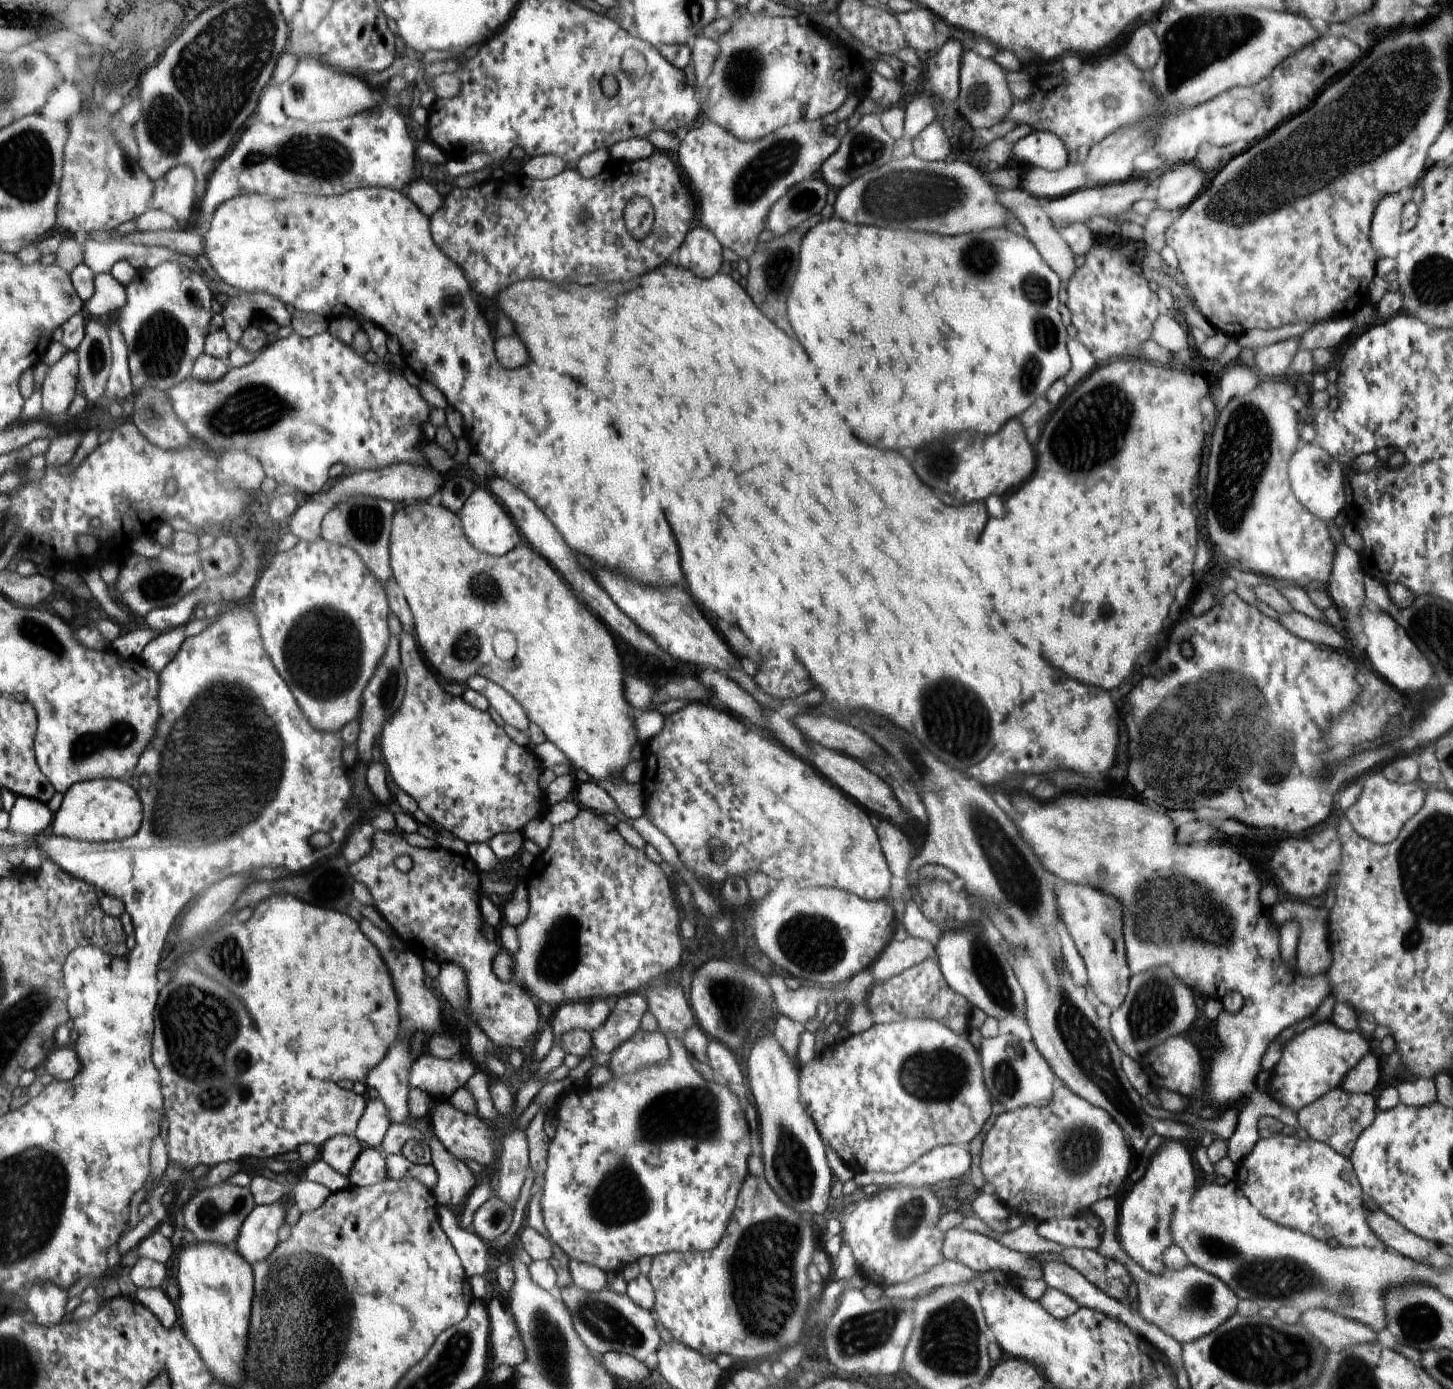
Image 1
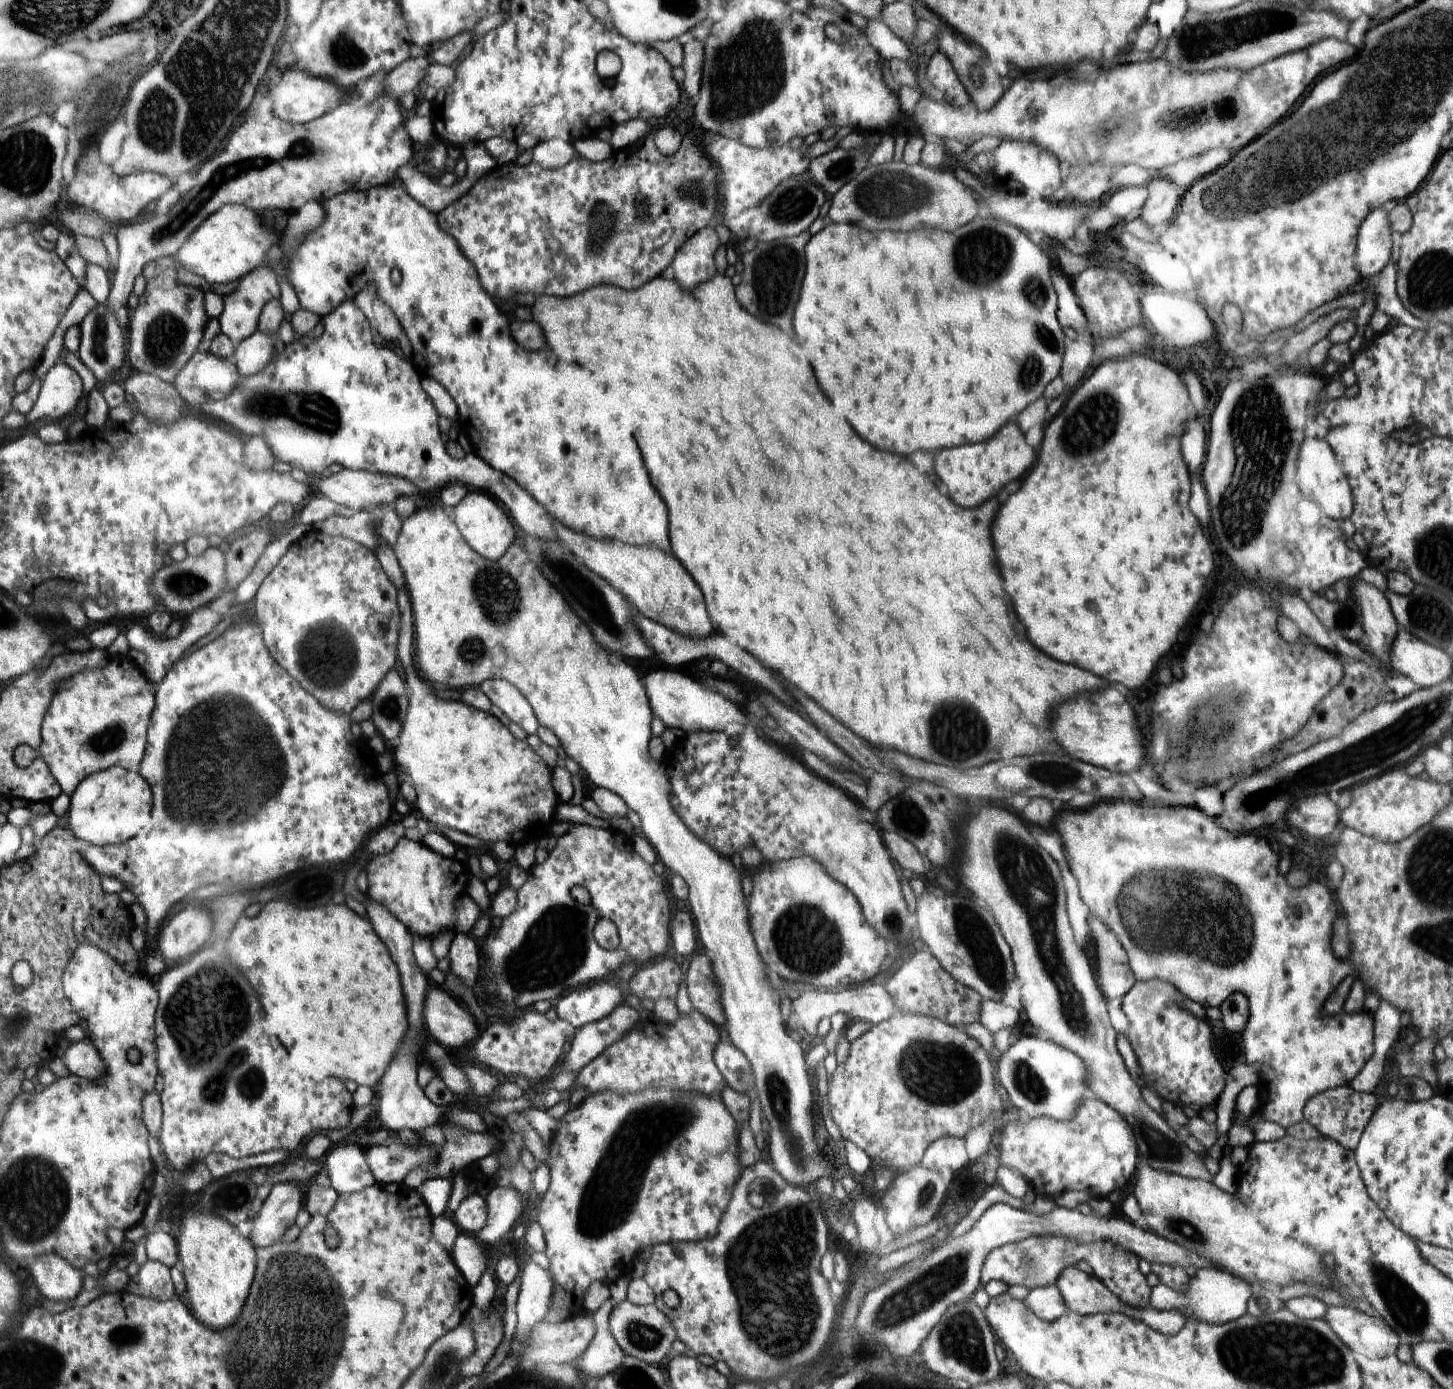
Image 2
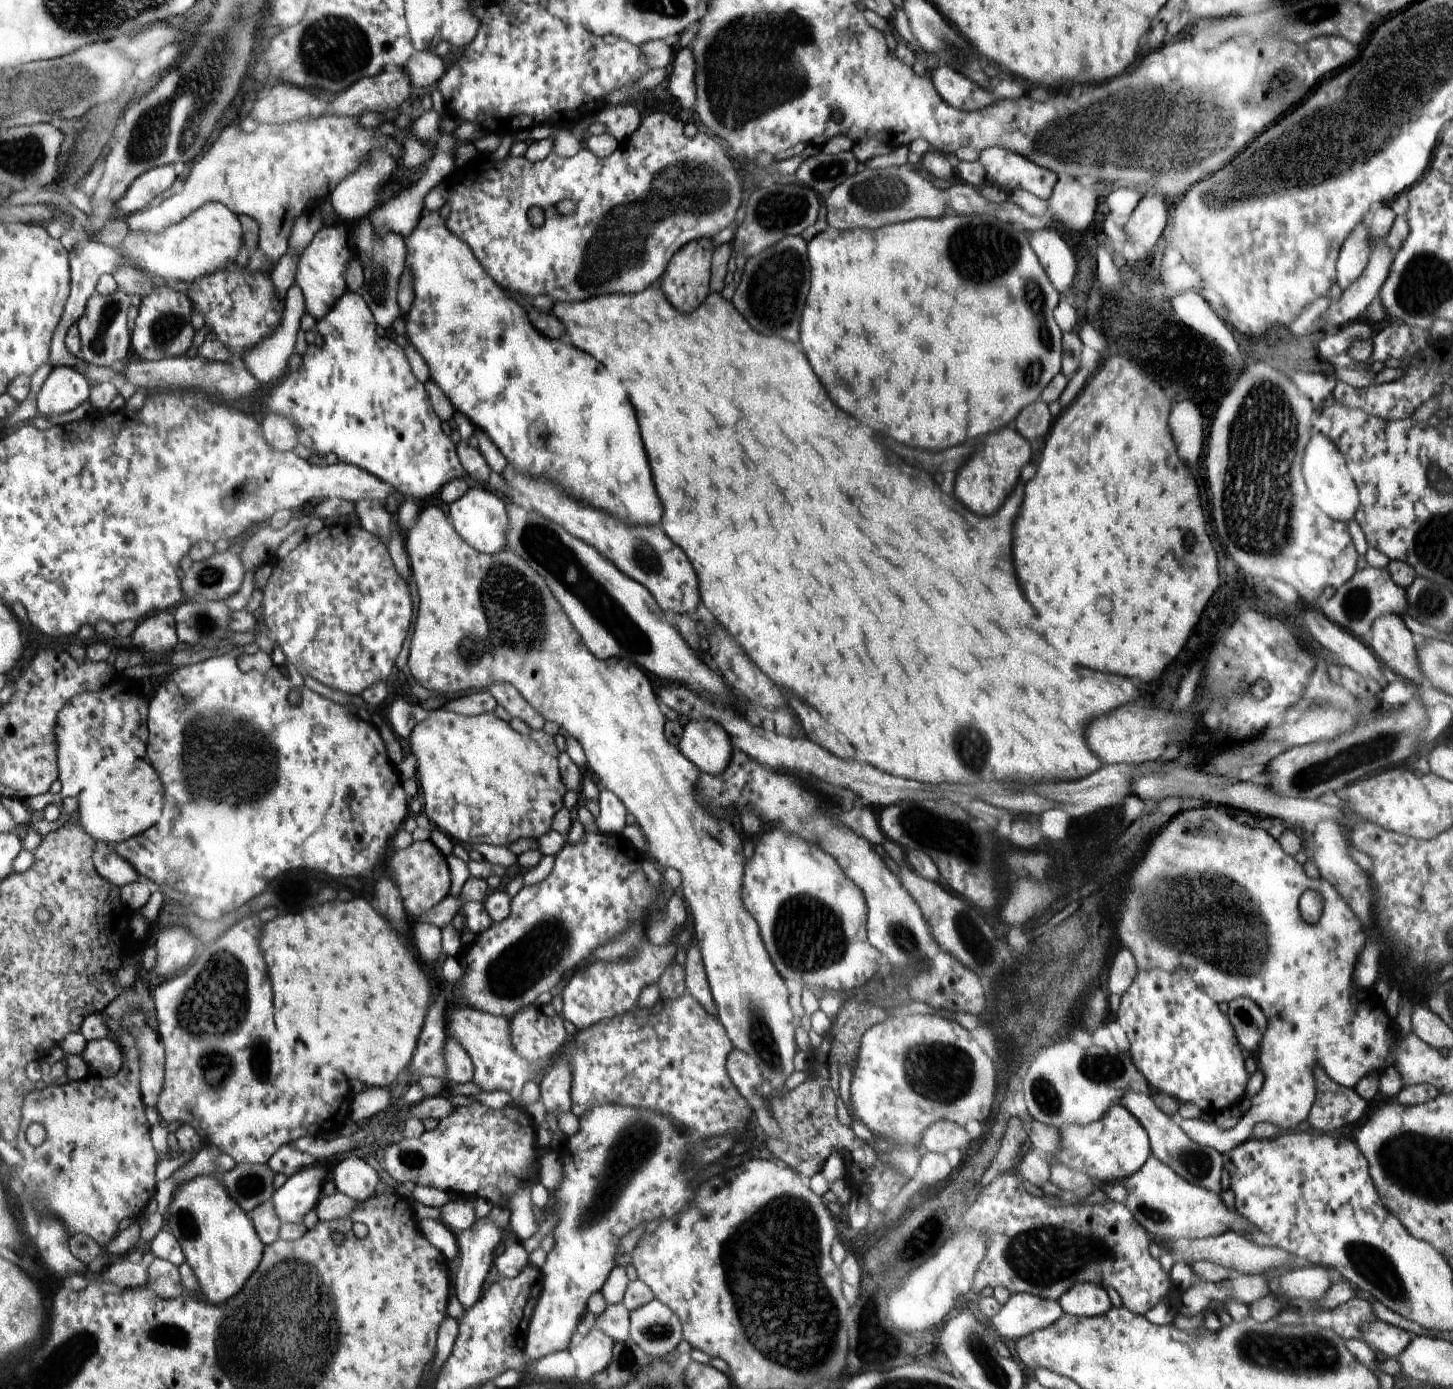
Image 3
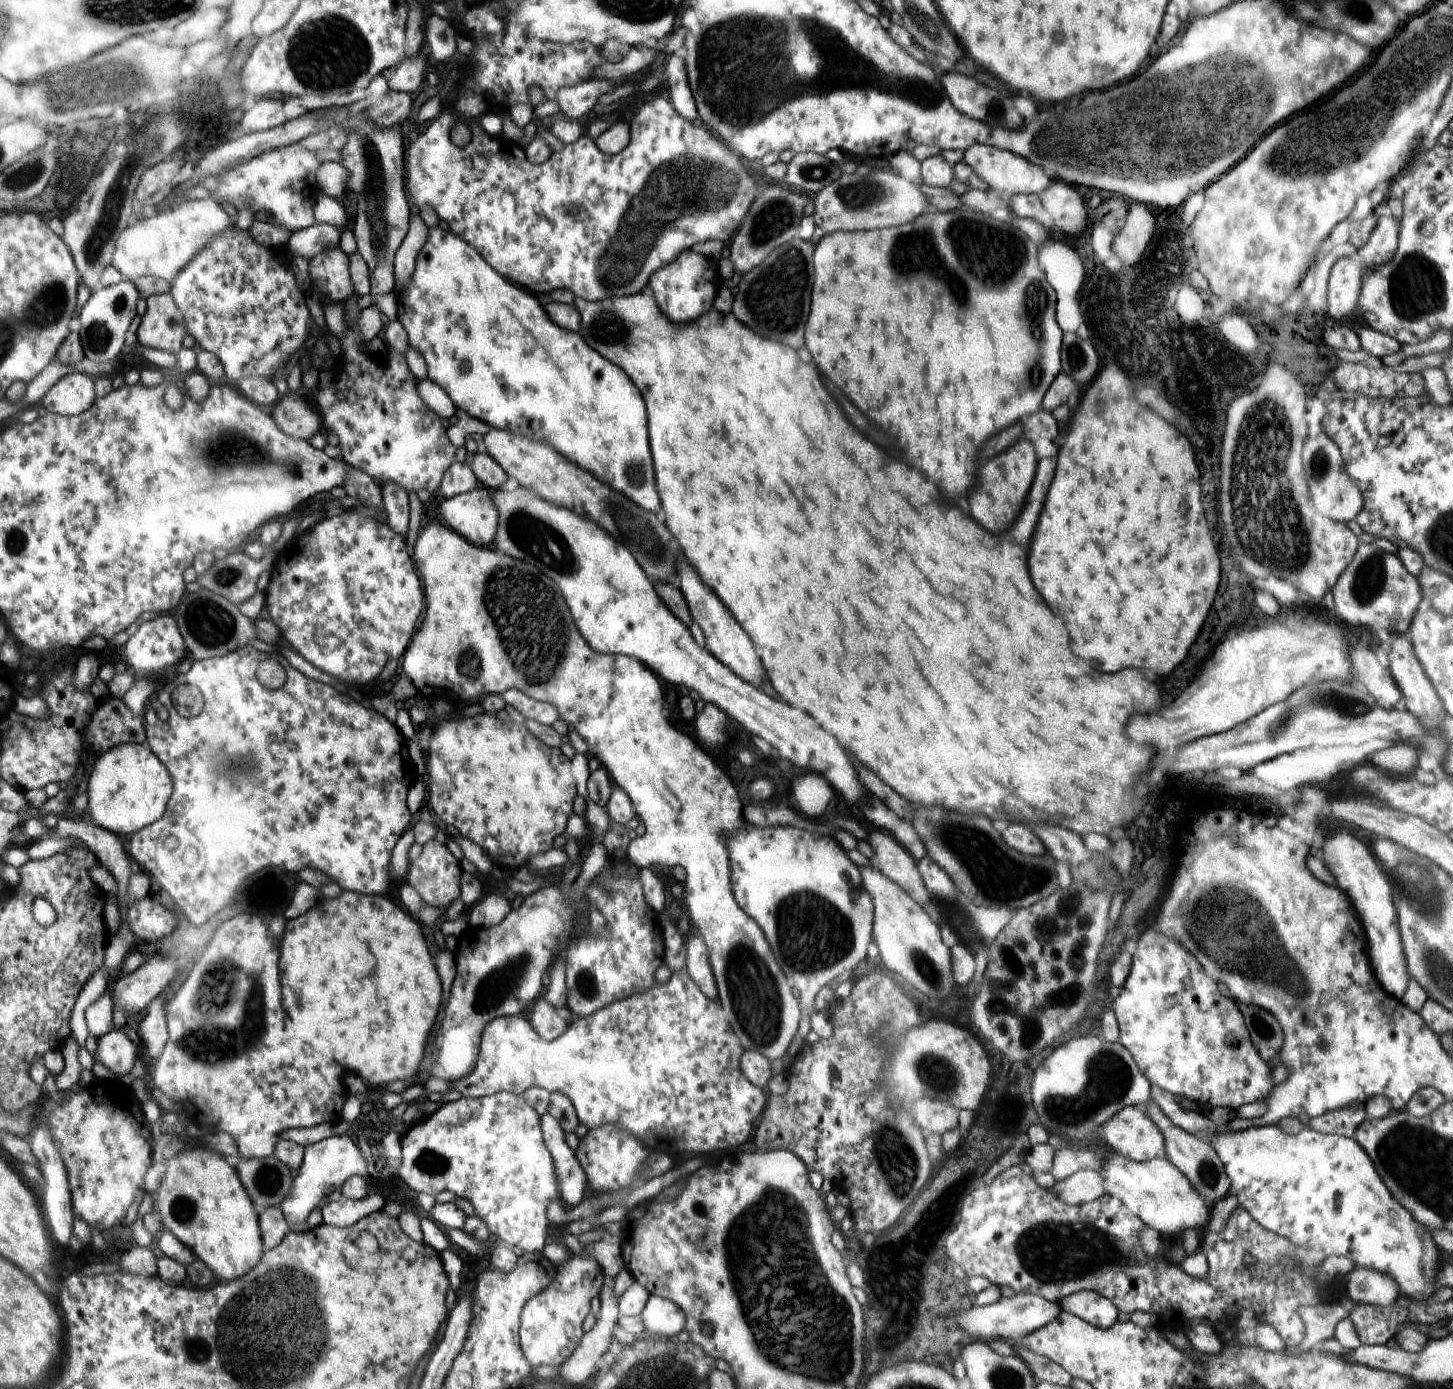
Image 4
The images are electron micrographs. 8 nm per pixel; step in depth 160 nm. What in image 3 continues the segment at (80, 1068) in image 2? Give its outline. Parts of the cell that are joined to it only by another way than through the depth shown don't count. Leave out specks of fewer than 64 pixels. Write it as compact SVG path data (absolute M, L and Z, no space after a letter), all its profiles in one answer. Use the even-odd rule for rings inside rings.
M113 1036L87 1041L79 1055L93 1076L110 1079L123 1068L123 1051Z

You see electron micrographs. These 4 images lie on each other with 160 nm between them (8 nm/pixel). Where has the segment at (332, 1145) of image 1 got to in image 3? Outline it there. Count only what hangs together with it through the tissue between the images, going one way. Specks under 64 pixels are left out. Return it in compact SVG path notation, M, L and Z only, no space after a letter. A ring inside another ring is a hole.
M352 1154L334 1162L332 1172L336 1190L355 1201L376 1193L376 1184L380 1182L378 1173L368 1161Z

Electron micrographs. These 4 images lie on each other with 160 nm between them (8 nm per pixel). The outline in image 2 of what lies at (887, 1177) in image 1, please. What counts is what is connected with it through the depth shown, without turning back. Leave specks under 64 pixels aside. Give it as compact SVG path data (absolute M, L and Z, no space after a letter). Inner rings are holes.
M940 1136L928 1146L920 1164L930 1170L940 1171L944 1167L950 1168L954 1174L957 1174L966 1164L970 1163L963 1139L954 1136Z

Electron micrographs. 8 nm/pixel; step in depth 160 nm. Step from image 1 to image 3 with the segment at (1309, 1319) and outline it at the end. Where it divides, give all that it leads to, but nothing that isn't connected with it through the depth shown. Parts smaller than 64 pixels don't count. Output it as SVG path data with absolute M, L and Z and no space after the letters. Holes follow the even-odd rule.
M1372 1319L1363 1324L1361 1341L1364 1341L1376 1356L1397 1358L1411 1340L1411 1336L1405 1330L1380 1319Z

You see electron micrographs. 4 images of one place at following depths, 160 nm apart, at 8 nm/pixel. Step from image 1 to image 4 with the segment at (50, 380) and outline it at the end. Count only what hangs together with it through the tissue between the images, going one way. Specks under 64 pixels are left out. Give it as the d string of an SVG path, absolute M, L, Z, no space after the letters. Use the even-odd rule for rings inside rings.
M84 372L62 376L42 398L47 412L73 416L87 412L95 405L94 382Z

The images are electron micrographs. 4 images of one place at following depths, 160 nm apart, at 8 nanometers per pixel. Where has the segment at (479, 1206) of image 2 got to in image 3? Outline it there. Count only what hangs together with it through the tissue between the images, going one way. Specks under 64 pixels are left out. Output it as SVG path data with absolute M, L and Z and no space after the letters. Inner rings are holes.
M456 1197L441 1208L439 1219L455 1234L464 1232L476 1222L475 1202L474 1197Z

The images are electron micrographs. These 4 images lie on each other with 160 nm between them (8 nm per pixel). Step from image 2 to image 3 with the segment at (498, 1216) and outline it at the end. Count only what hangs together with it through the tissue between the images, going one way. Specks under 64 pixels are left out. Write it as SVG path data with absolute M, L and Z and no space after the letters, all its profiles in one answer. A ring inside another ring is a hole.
M490 1217L476 1219L476 1222L470 1228L456 1235L459 1246L459 1262L457 1274L454 1280L454 1292L457 1293L457 1299L466 1310L470 1308L484 1292L484 1280L488 1276L490 1264L494 1261L496 1248L501 1247L504 1239L502 1228L494 1225Z

